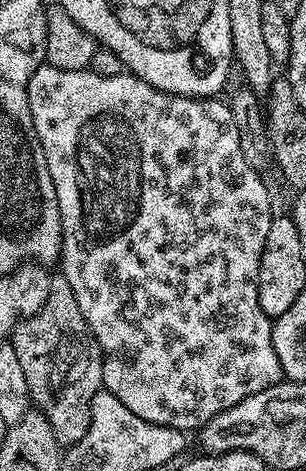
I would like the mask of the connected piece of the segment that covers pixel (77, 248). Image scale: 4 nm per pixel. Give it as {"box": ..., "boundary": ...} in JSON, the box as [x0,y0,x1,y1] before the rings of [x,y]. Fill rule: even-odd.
{"box":[27,65,283,433],"boundary":[[[42,65],[31,77],[27,85],[29,93],[29,104],[31,105],[31,117],[35,125],[35,133],[43,145],[43,153],[47,157],[47,169],[51,169],[51,181],[55,185],[55,197],[59,201],[59,213],[61,214],[61,257],[59,260],[60,274],[67,277],[67,285],[71,285],[71,293],[75,293],[75,301],[79,301],[79,309],[83,309],[83,317],[91,329],[91,333],[97,338],[98,345],[101,346],[103,356],[103,377],[101,378],[104,390],[110,391],[135,417],[143,417],[143,421],[173,427],[176,431],[186,433],[196,432],[205,423],[211,421],[220,411],[227,410],[233,405],[238,405],[244,398],[251,397],[252,394],[260,393],[264,390],[282,382],[283,376],[279,357],[275,357],[273,348],[273,324],[274,320],[269,318],[263,309],[259,309],[259,261],[263,257],[263,241],[267,241],[267,229],[271,229],[271,221],[275,214],[273,203],[269,200],[269,187],[264,183],[262,172],[251,169],[247,165],[247,160],[243,158],[243,149],[239,149],[239,129],[235,125],[235,117],[231,117],[231,109],[228,102],[220,98],[212,99],[192,99],[186,95],[168,95],[166,91],[155,89],[147,85],[147,81],[136,79],[128,73],[119,77],[99,77],[94,71],[88,69],[83,71],[64,71],[55,69],[48,65]]]}

